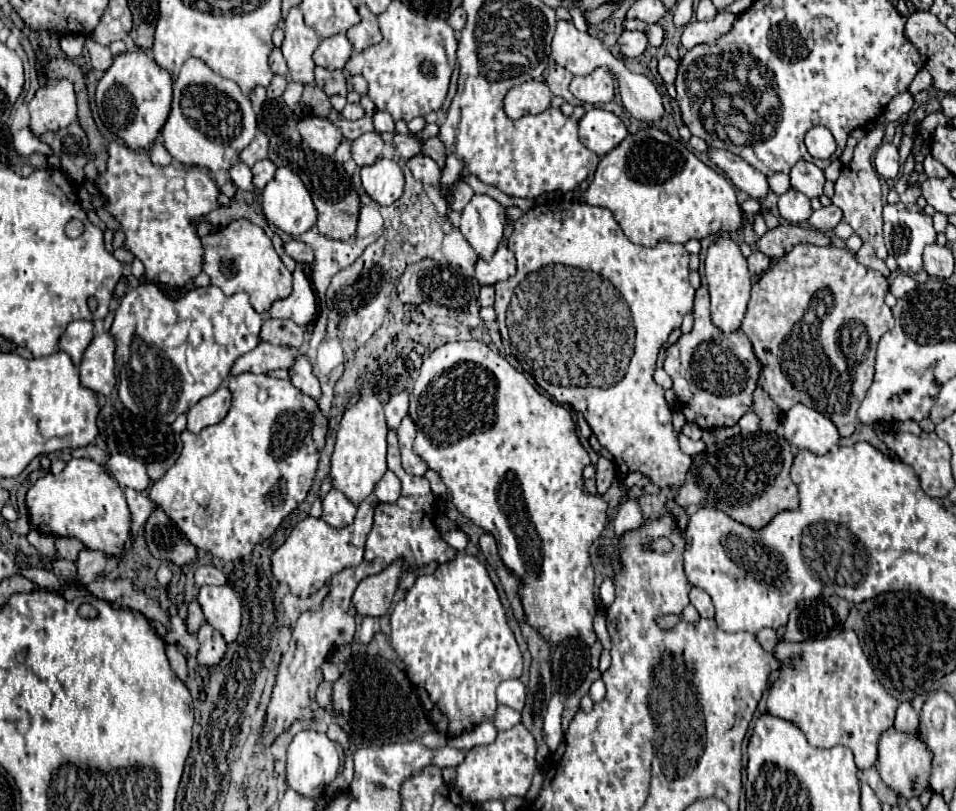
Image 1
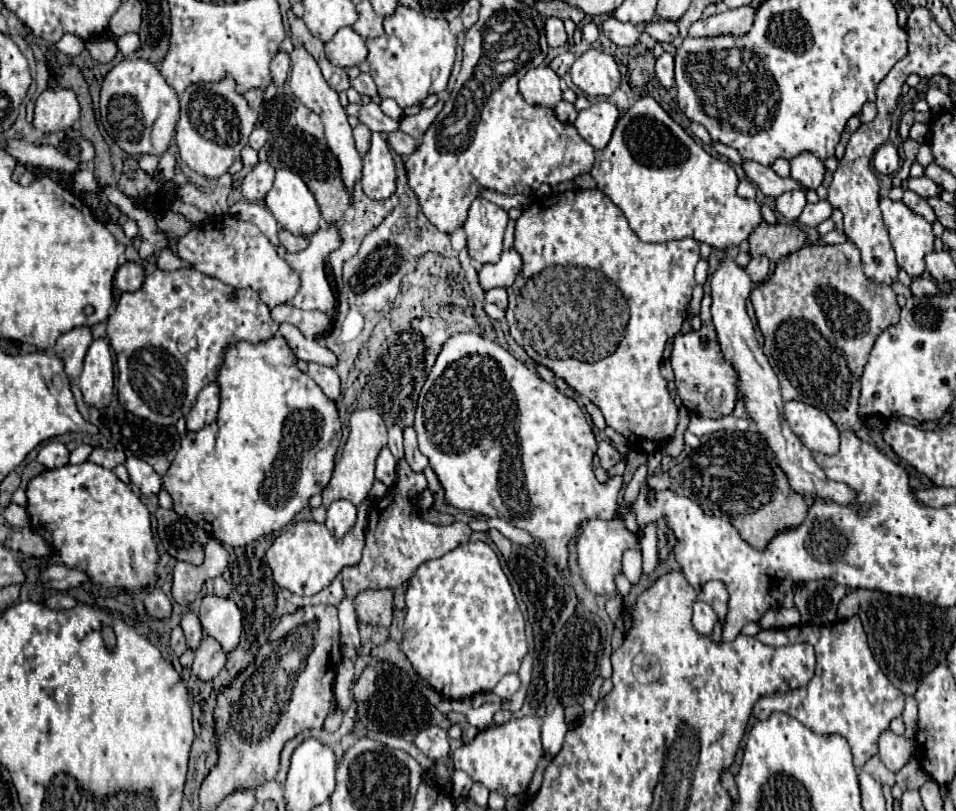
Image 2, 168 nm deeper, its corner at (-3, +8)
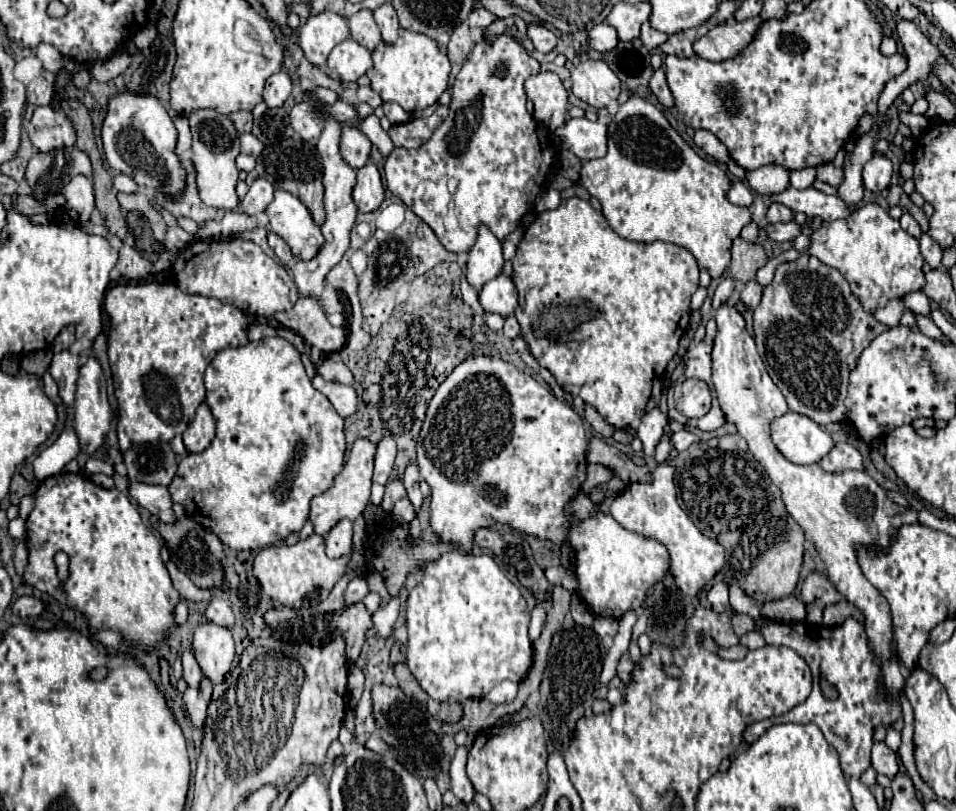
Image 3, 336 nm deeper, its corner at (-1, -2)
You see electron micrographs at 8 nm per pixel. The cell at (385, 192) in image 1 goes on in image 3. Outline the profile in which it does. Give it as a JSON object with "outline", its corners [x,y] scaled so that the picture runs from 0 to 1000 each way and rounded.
{"outline":[[[385,201],[372,211],[372,228],[368,233],[368,243],[370,243],[374,260],[379,263],[393,260],[397,250],[402,248],[400,218],[391,201]]]}

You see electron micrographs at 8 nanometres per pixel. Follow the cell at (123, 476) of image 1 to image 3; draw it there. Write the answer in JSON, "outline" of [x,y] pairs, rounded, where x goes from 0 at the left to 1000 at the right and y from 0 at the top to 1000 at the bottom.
{"outline":[[[136,596],[136,610],[144,618],[146,625],[155,628],[167,642],[172,642],[172,645],[182,645],[184,642],[182,630],[180,630],[180,615],[178,615],[176,600]]]}

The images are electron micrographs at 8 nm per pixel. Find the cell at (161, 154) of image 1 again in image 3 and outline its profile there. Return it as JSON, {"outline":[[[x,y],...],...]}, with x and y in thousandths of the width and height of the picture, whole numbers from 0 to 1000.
{"outline":[[[128,213],[119,218],[119,231],[121,231],[121,236],[128,236],[128,238],[140,238],[144,233],[140,221],[136,221],[134,216],[128,216]]]}

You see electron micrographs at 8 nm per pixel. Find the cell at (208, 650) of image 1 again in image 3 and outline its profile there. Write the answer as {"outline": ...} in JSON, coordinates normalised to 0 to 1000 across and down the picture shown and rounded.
{"outline":[[[213,835],[211,837],[211,852],[199,852],[199,850],[195,850],[195,855],[190,859],[192,882],[201,891],[201,896],[205,896],[205,899],[213,896],[220,857],[222,857],[222,842]]]}

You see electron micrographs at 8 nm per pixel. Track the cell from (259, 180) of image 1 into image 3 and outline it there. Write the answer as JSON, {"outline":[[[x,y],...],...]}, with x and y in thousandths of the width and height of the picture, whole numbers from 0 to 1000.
{"outline":[[[268,221],[262,228],[257,243],[251,248],[253,260],[259,263],[259,265],[268,265],[282,253],[285,243],[287,243],[287,231],[278,221]]]}

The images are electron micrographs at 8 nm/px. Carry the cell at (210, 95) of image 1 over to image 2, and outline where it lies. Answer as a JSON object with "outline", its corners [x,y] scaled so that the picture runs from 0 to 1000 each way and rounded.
{"outline":[[[243,92],[224,102],[197,105],[188,120],[188,149],[182,166],[190,199],[205,213],[218,221],[228,221],[251,196],[251,186],[257,181],[268,147],[268,137],[262,134],[255,117],[247,112]]]}

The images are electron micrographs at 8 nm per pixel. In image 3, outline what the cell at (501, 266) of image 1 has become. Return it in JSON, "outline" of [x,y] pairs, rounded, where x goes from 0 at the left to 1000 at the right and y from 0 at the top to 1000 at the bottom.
{"outline":[[[523,339],[521,344],[515,344],[513,349],[508,349],[508,354],[504,354],[502,374],[510,386],[521,386],[525,391],[538,388],[542,379],[540,351],[536,349],[533,342]]]}

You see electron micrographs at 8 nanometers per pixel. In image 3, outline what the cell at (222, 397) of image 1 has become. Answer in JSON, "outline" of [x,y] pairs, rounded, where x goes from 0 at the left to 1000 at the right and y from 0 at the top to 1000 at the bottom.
{"outline":[[[211,497],[205,507],[203,519],[192,531],[192,549],[197,559],[211,559],[224,541],[224,514],[215,497]]]}

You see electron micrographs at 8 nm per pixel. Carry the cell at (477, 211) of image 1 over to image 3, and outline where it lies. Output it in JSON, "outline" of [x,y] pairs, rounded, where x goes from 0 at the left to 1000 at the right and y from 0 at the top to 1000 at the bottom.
{"outline":[[[502,280],[500,295],[492,307],[487,344],[490,349],[502,359],[510,346],[519,344],[525,337],[525,300],[517,292],[510,280]]]}

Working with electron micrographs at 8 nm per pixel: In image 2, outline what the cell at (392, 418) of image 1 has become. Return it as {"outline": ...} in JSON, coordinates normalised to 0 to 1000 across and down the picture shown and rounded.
{"outline":[[[410,522],[406,527],[406,554],[410,556],[410,561],[414,566],[418,566],[423,561],[423,554],[421,554],[421,529],[416,522]]]}

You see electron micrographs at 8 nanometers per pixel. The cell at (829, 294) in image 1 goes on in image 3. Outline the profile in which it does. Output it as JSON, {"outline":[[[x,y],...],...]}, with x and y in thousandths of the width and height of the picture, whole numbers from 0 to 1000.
{"outline":[[[843,309],[837,312],[833,322],[816,324],[812,329],[808,349],[799,354],[797,371],[793,381],[789,381],[789,418],[803,462],[820,485],[824,502],[831,509],[847,514],[856,524],[877,522],[883,517],[883,492],[889,453],[895,448],[897,438],[910,425],[910,420],[918,416],[925,406],[929,403],[923,403],[914,393],[914,388],[906,386],[897,369],[893,369],[883,339],[877,332],[870,332],[854,317],[845,314]]]}

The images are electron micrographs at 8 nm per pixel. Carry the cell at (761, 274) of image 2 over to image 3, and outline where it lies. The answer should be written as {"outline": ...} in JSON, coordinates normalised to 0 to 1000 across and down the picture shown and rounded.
{"outline":[[[785,346],[776,354],[776,361],[774,361],[774,369],[776,374],[782,379],[782,381],[791,381],[793,374],[795,374],[795,366],[797,366],[797,354],[791,349],[791,346]]]}

